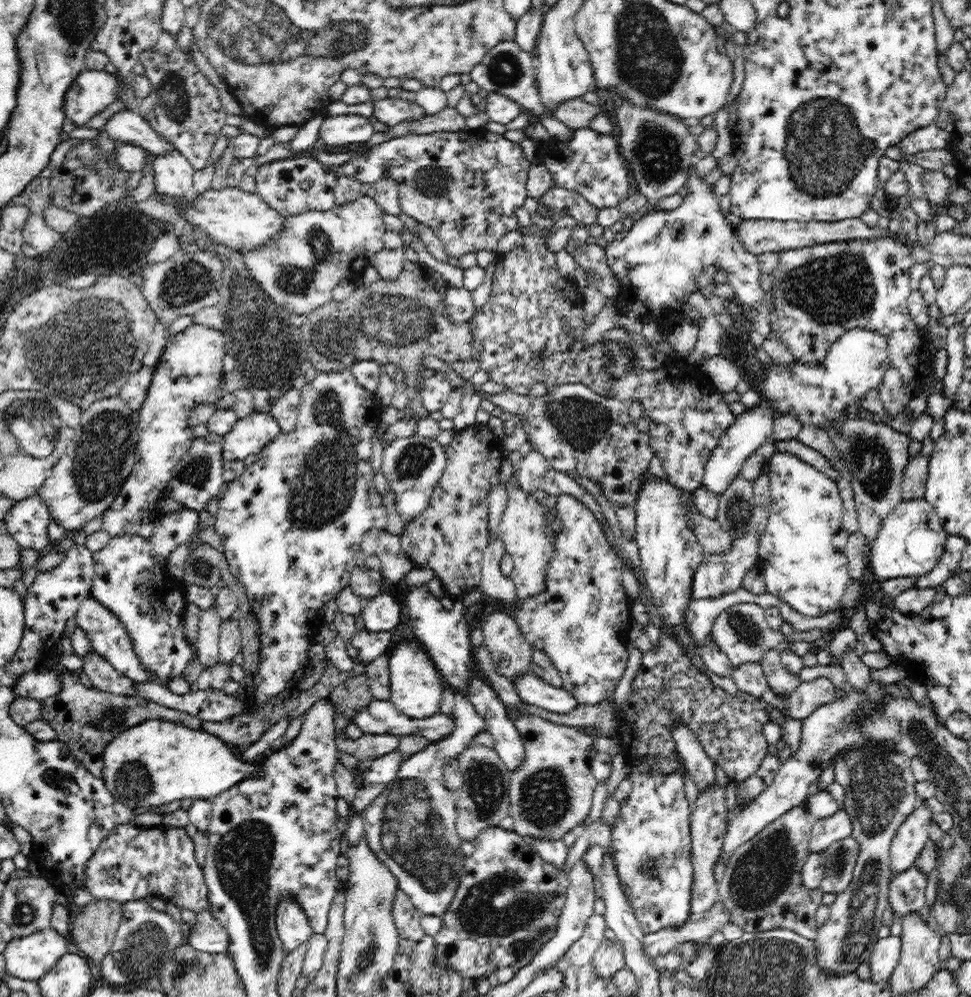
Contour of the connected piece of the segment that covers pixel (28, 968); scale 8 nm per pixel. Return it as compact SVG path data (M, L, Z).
M52 927L13 938L1 954L5 972L22 980L37 981L68 953L69 940Z

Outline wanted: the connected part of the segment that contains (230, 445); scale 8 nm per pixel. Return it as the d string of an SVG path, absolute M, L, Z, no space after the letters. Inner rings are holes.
M252 412L238 419L232 429L223 437L221 448L222 462L244 460L257 455L282 432L271 414Z

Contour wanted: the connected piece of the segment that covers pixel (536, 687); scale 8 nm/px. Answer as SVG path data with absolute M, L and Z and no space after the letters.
M531 671L516 675L511 683L522 702L550 712L567 713L578 703L563 687L556 688Z

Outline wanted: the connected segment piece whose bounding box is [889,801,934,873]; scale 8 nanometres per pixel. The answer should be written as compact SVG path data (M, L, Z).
M921 801L911 816L896 831L890 846L892 872L899 873L913 866L920 850L926 846L934 815L930 806Z

